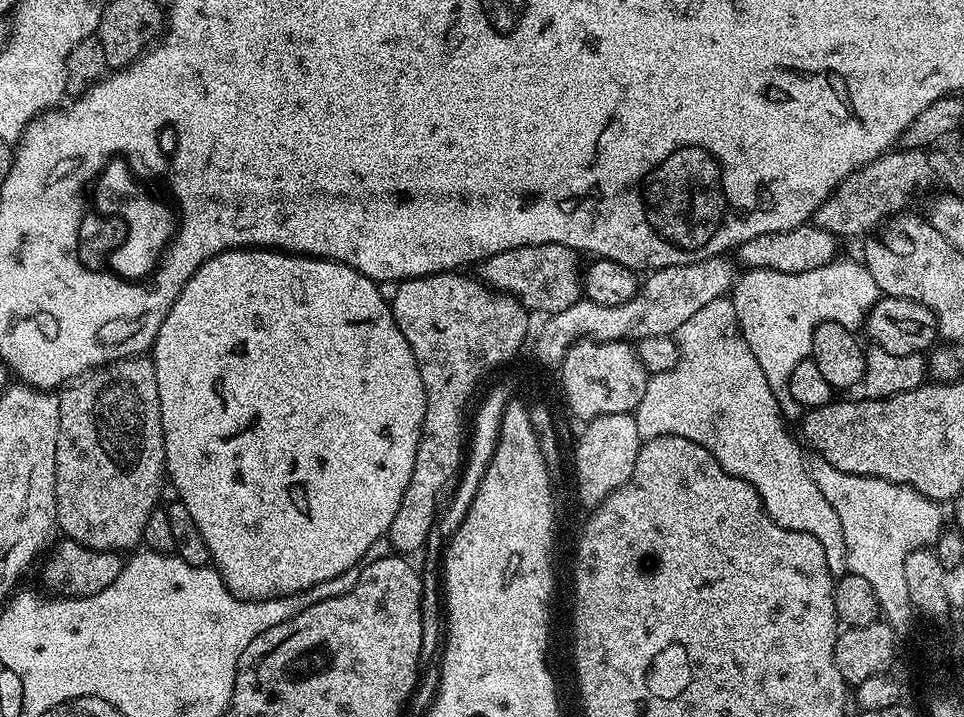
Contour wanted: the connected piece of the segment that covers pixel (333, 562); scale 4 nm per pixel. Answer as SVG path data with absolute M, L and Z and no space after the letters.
M249 247L220 252L201 264L182 294L178 294L170 314L166 314L166 322L158 330L150 359L158 378L167 479L176 487L179 503L190 510L190 518L194 518L194 526L198 526L198 534L202 534L208 547L211 563L234 595L242 600L274 600L277 596L305 592L318 586L318 582L330 582L330 578L357 567L367 557L370 546L387 537L398 506L402 506L402 494L406 494L414 474L428 403L414 354L404 332L398 330L391 303L380 292L377 281L339 260Z

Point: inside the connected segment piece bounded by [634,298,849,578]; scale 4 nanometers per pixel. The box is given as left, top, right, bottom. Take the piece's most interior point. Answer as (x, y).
(716, 396)

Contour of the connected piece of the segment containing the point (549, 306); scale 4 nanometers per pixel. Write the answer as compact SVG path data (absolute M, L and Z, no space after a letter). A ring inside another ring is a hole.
M527 244L502 250L479 261L479 279L496 290L515 294L520 303L533 313L561 312L582 299L581 253L561 244Z

